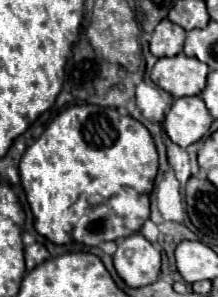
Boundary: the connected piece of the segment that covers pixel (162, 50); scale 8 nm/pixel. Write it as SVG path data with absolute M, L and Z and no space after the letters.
M164 18L164 20L154 28L154 32L152 32L150 52L152 52L156 58L176 56L176 54L182 52L184 38L186 38L184 28L180 28L178 24L172 24L168 18Z

